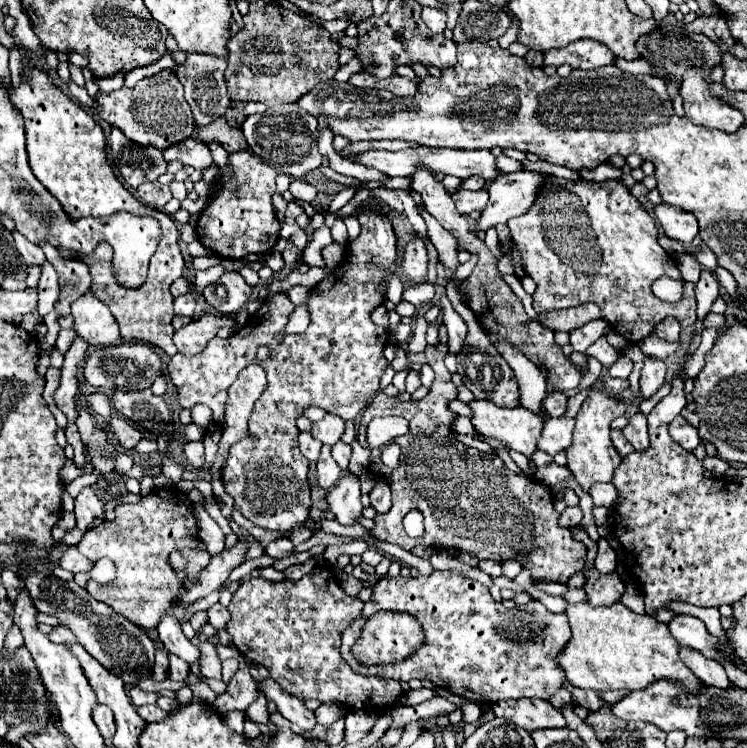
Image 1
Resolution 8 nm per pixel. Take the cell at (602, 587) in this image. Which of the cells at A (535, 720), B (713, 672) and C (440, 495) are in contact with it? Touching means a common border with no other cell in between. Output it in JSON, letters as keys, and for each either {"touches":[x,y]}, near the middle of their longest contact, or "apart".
{"A":"apart","B":"apart","C":{"touches":[583,561]}}

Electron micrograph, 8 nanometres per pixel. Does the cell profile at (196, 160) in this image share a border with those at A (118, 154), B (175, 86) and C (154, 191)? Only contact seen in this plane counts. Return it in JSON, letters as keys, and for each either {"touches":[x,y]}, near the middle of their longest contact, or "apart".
{"A":{"touches":[163,157]},"B":{"touches":[176,143]},"C":"apart"}

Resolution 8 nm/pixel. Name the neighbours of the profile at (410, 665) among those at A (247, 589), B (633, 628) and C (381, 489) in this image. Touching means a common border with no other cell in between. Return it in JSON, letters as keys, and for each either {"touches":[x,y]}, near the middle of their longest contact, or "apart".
{"A":{"touches":[348,663]},"B":{"touches":[563,648]},"C":"apart"}

